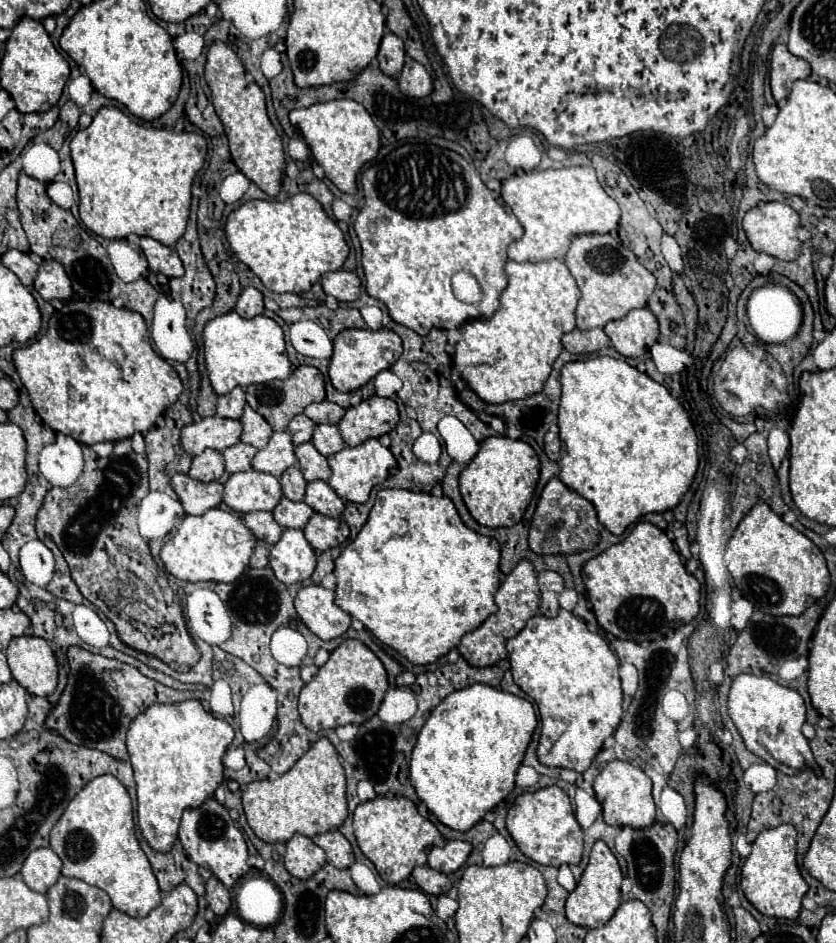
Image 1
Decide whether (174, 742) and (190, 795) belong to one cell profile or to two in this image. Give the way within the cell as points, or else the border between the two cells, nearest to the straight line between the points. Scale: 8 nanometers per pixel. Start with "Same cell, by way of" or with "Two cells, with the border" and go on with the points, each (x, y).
Same cell, by way of (192, 786)

